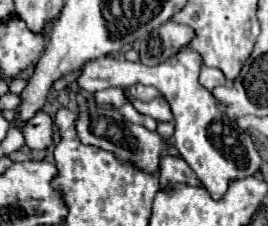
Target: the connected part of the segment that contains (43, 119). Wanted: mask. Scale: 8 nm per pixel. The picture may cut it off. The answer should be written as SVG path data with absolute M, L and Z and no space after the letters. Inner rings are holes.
M38 112L24 128L22 128L26 146L34 150L46 150L52 142L52 118L44 112Z

